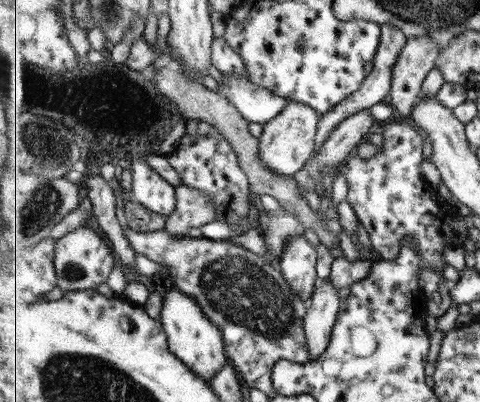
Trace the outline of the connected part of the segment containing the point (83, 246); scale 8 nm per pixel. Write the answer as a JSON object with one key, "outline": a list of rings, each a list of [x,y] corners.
{"outline":[[[89,225],[81,226],[69,234],[57,240],[56,250],[56,273],[58,274],[58,286],[66,292],[84,291],[99,288],[101,284],[107,283],[115,266],[113,249],[107,243],[105,234],[95,232]]]}

